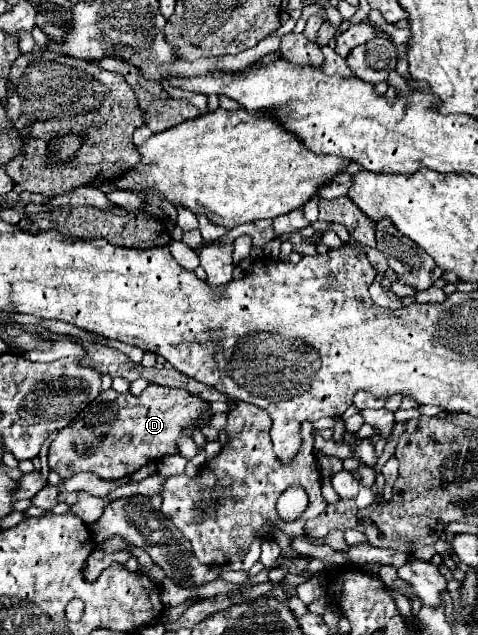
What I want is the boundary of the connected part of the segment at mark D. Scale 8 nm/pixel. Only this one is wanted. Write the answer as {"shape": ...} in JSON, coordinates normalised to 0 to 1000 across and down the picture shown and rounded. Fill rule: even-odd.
{"shape":[[[312,605],[291,624],[278,624],[270,617],[262,620],[245,620],[236,611],[224,617],[211,617],[174,649],[165,649],[165,655],[140,668],[107,696],[103,706],[103,737],[123,743],[123,750],[132,756],[165,746],[165,743],[195,743],[215,756],[249,756],[266,746],[287,743],[295,734],[303,734],[308,728],[328,728],[349,715],[370,715],[370,690],[391,680],[404,683],[404,674],[421,674],[421,680],[429,683],[429,690],[437,693],[454,693],[458,680],[437,671],[437,658],[446,655],[446,649],[429,649],[429,633],[416,624],[404,624],[387,614],[370,614],[370,611],[341,611],[328,605]]]}

